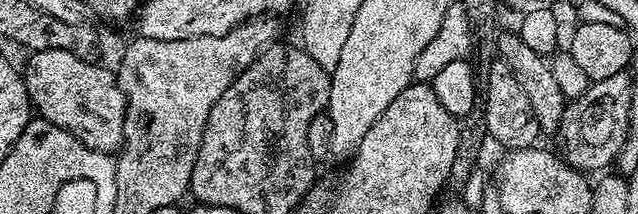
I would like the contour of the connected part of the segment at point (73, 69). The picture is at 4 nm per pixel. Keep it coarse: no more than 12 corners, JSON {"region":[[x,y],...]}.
{"region":[[64,49],[29,56],[30,106],[88,149],[121,148],[113,70]]}

